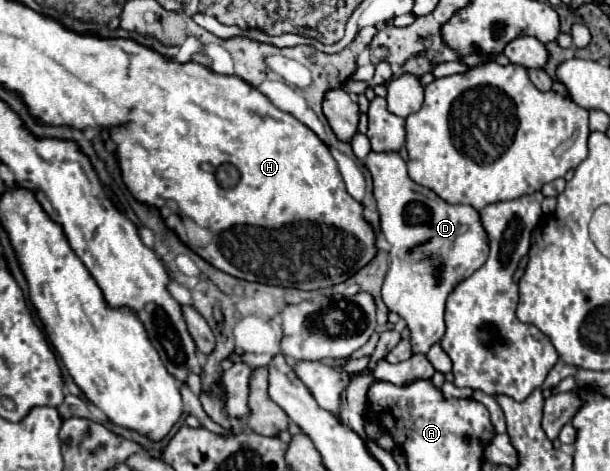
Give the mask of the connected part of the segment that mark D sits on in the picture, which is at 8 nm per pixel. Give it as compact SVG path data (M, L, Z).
M370 152L364 164L372 174L382 234L392 244L382 300L390 312L406 320L412 352L426 354L444 334L448 294L486 262L488 234L476 208L448 204L436 192L412 182L406 162L396 152Z

